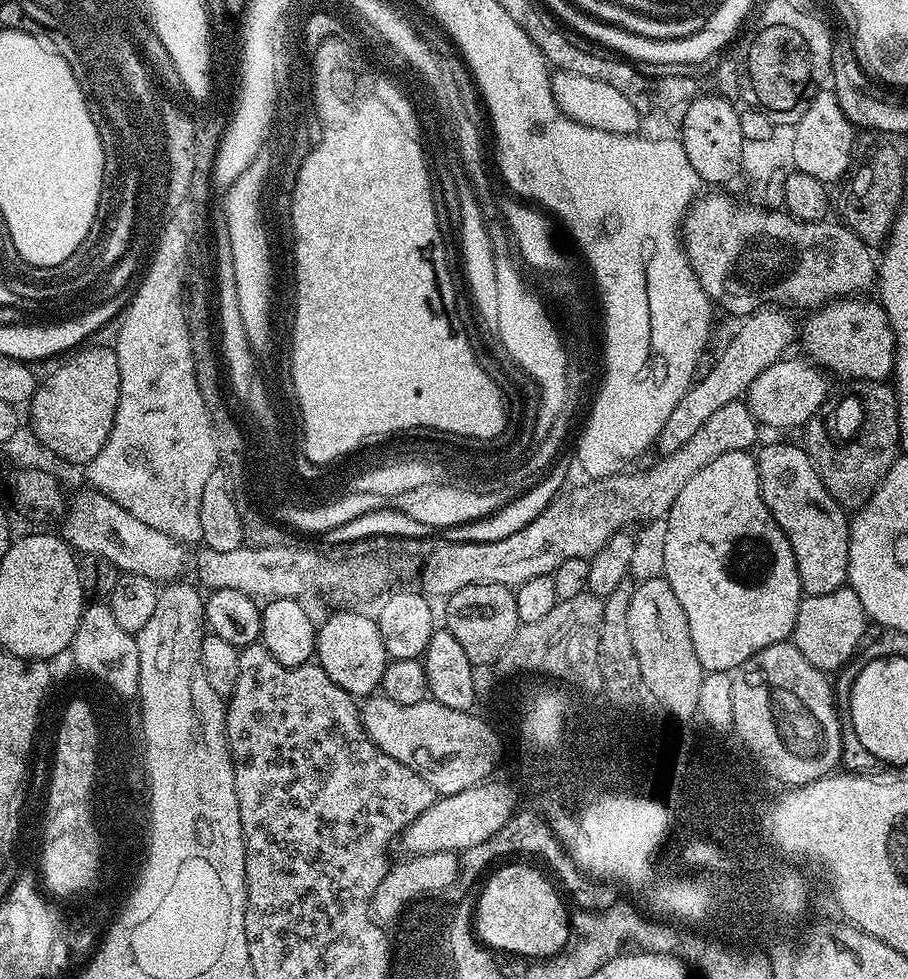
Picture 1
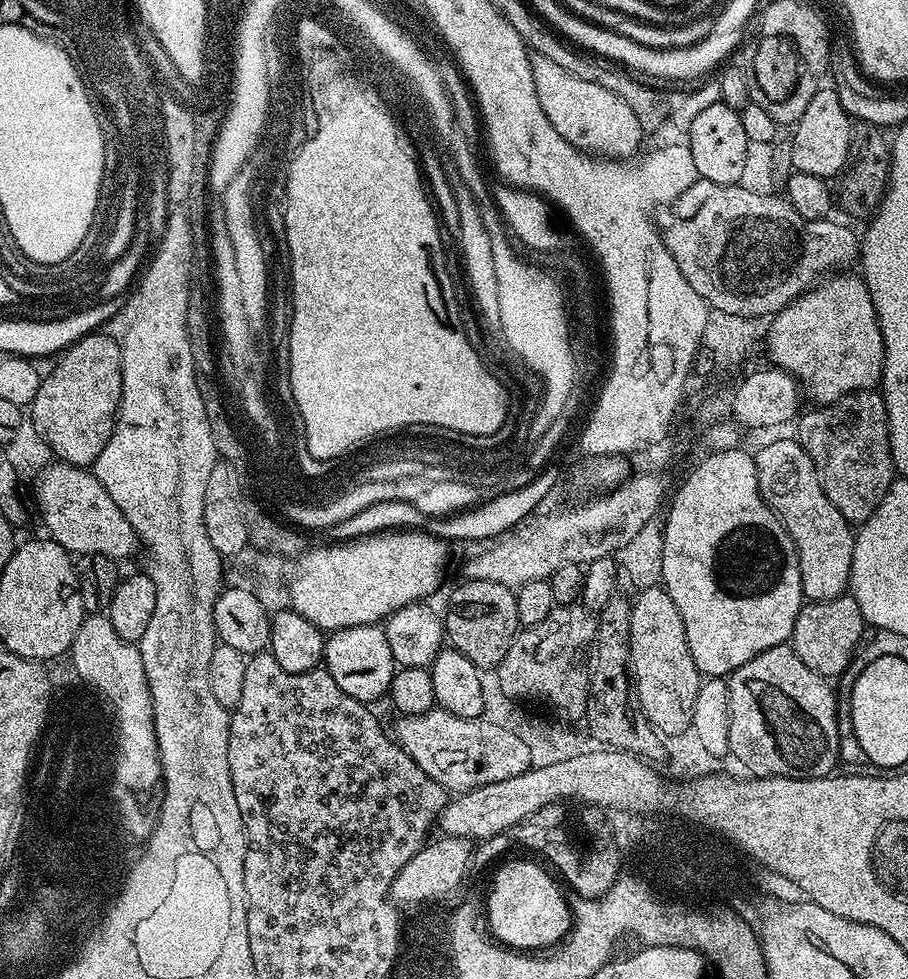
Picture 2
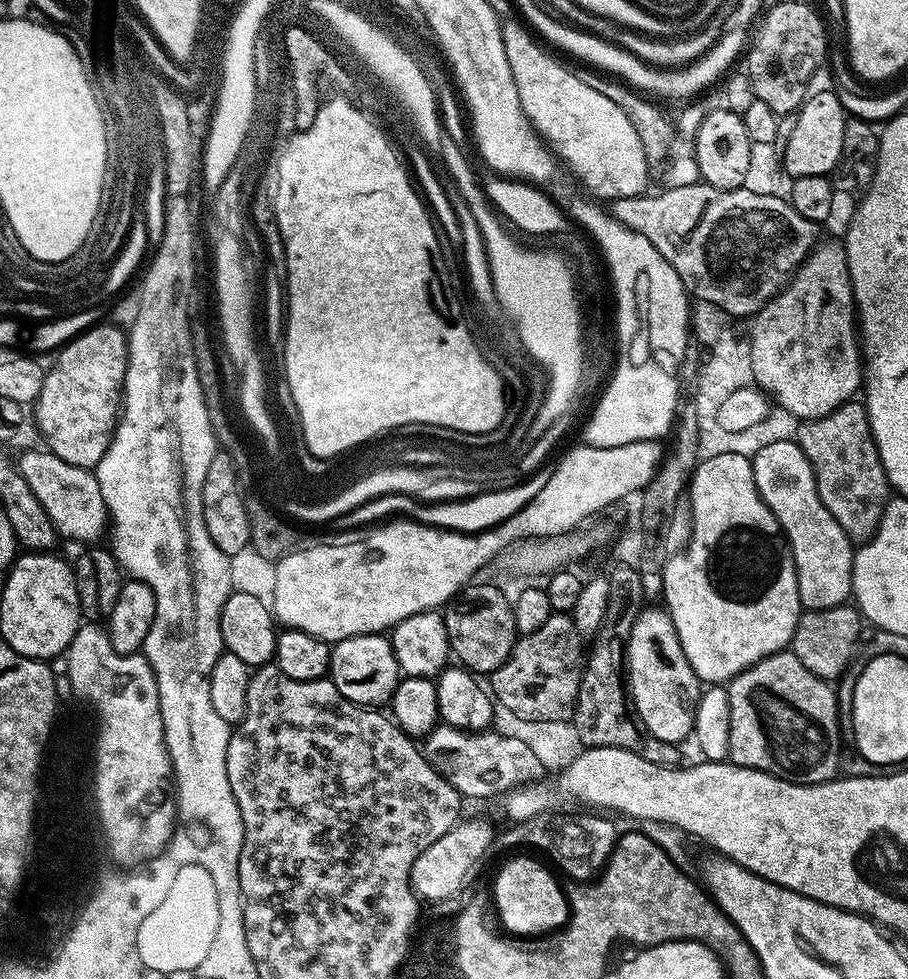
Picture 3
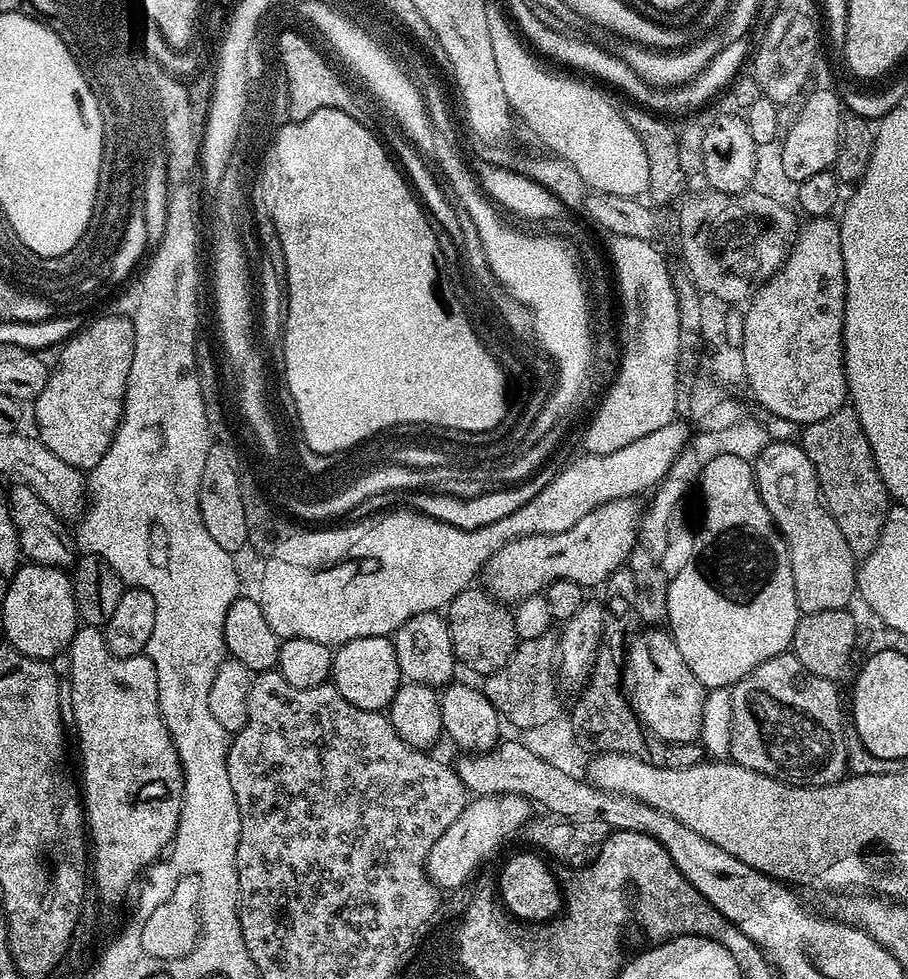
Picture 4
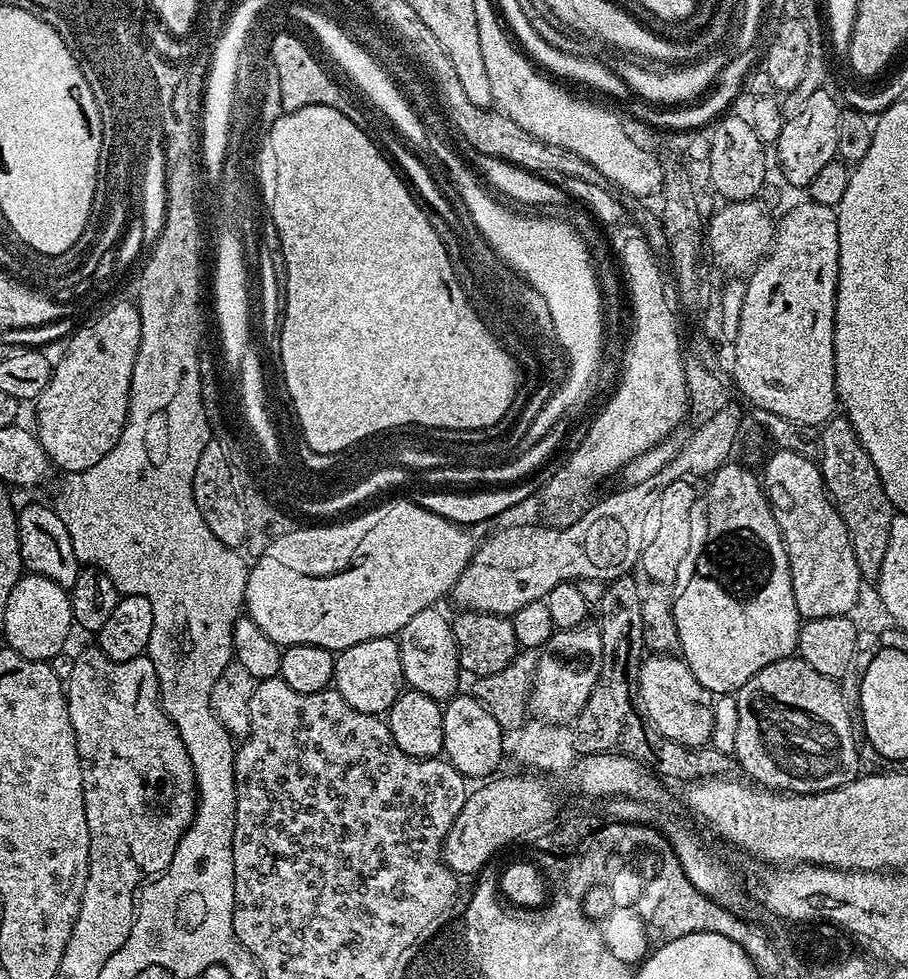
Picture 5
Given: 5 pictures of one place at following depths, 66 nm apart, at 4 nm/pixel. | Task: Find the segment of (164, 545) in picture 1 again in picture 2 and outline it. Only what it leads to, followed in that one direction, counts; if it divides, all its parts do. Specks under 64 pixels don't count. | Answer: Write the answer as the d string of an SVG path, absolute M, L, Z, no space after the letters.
M63 462L49 463L48 467L41 470L35 477L36 480L36 504L40 507L40 516L48 527L47 535L58 546L75 554L77 557L86 554L106 554L106 558L117 562L123 562L127 556L132 556L138 549L138 537L134 526L126 522L126 514L118 510L118 502L106 494L106 486L98 482L98 478L88 468L77 468L74 464Z

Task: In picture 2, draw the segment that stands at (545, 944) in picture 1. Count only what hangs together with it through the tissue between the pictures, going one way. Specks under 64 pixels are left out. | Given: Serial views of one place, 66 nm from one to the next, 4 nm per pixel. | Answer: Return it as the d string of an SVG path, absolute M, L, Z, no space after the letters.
M512 860L493 874L488 900L486 896L486 924L499 943L517 950L539 950L568 935L572 909L556 885L557 877L544 868L532 860Z

